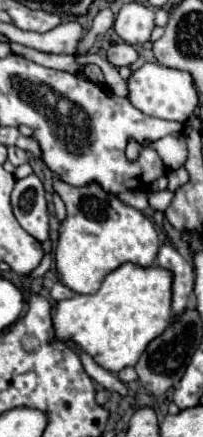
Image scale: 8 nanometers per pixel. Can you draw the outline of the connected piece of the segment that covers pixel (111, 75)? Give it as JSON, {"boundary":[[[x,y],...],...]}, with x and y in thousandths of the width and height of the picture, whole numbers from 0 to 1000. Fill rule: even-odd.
{"boundary":[[[448,117],[429,130],[379,130],[399,144],[478,144],[498,158],[507,158],[507,167],[517,167],[517,195],[576,217],[576,222],[616,222],[626,217],[626,185],[616,181],[596,181],[596,172],[586,172],[586,158],[576,153],[557,153],[517,130],[507,130],[507,121],[468,121],[468,117]]]}

